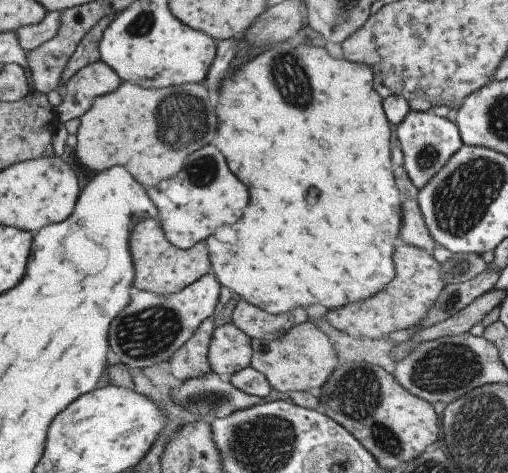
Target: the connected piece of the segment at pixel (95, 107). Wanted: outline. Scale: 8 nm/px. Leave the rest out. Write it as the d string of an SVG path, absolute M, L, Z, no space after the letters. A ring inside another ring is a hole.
M128 81L106 95L95 97L91 106L78 117L75 158L83 168L98 173L112 166L120 166L134 177L146 190L171 176L175 176L183 164L183 156L211 142L217 130L215 104L209 102L207 90L199 83L186 83L164 88L143 89Z

